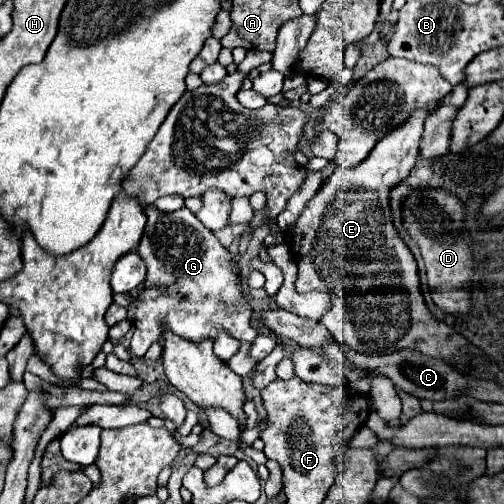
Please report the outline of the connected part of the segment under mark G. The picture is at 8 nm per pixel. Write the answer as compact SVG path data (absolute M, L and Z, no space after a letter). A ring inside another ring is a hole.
M144 207L144 211L146 211L148 221L144 227L144 235L136 247L136 253L146 263L146 289L142 291L142 295L138 297L138 303L136 303L134 335L132 335L132 343L130 343L130 353L136 357L144 357L144 353L148 351L148 347L154 341L162 343L164 341L162 325L168 325L176 335L190 339L190 341L200 341L206 337L214 339L220 331L226 331L240 341L252 343L258 335L258 331L254 329L254 323L252 323L252 307L242 297L238 269L232 263L230 253L220 245L220 241L212 235L212 231L208 231L196 219L196 215L186 207L172 211L172 213L164 213L154 207Z

